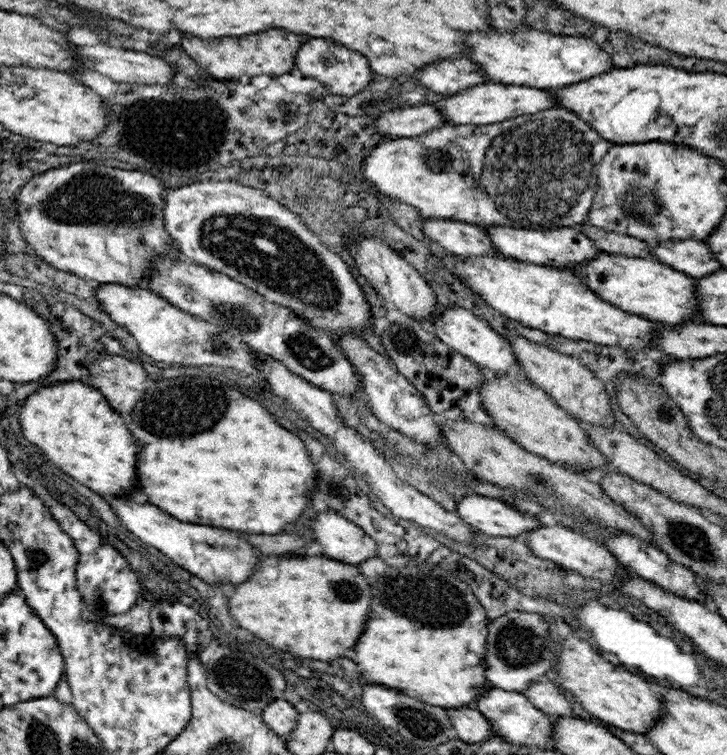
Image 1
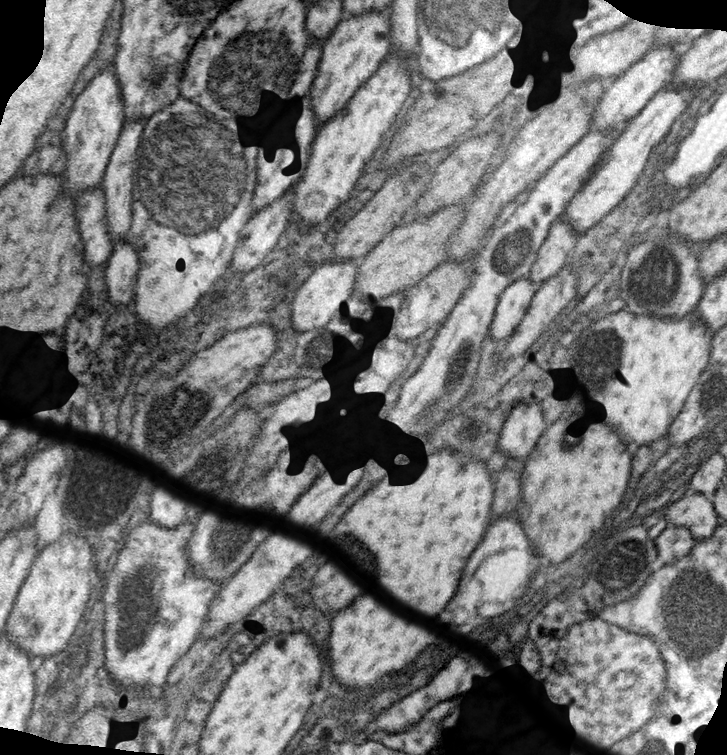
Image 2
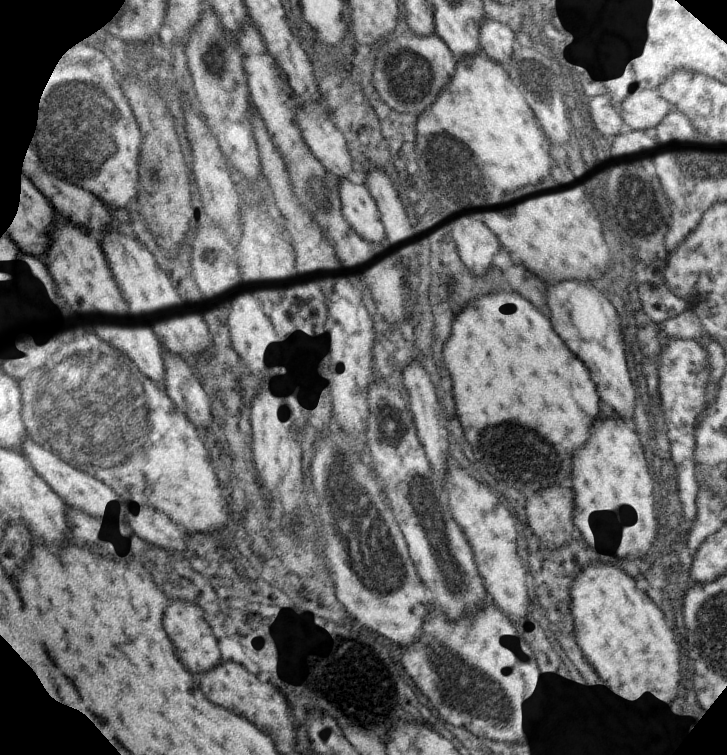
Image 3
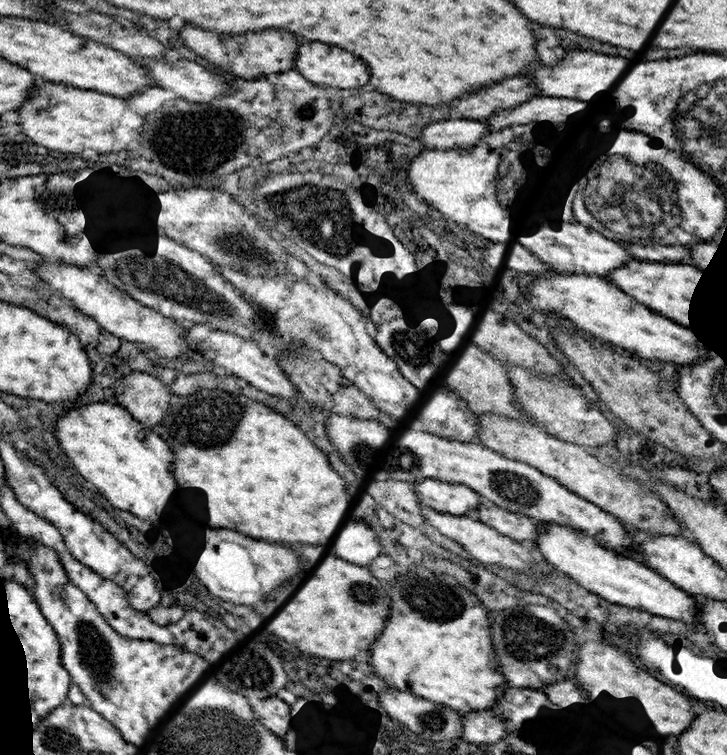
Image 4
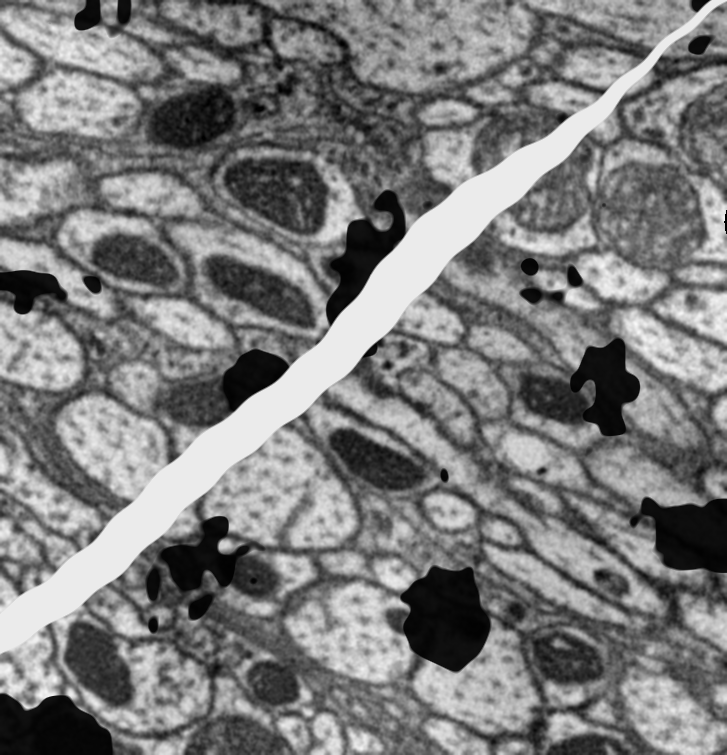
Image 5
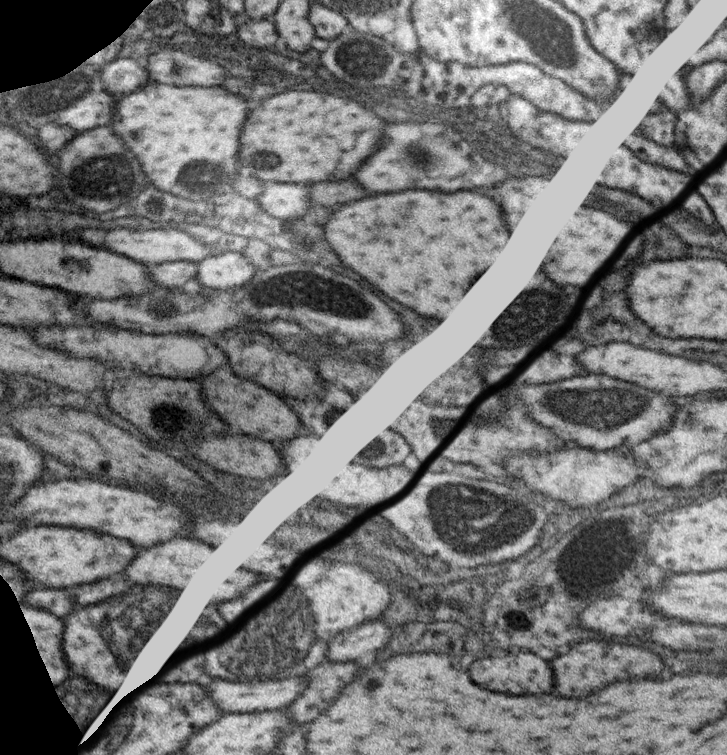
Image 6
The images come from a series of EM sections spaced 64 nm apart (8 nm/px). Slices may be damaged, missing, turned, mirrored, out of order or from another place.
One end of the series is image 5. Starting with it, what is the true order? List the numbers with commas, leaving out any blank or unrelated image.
5, 6, 4, 2, 3, 1

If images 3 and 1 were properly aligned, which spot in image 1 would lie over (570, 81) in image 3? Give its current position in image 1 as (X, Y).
(400, 745)

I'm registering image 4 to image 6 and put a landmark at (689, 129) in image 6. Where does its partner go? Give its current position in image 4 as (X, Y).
(2, 549)

